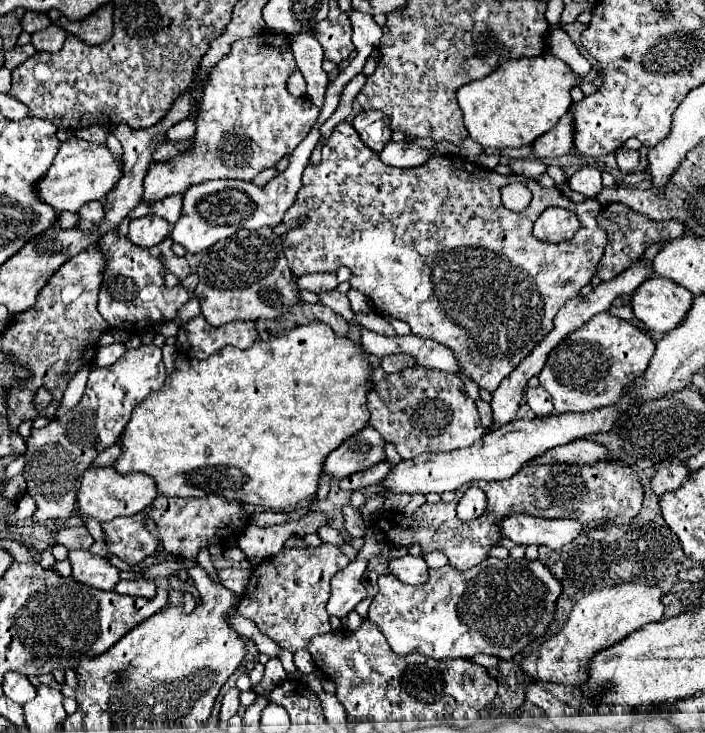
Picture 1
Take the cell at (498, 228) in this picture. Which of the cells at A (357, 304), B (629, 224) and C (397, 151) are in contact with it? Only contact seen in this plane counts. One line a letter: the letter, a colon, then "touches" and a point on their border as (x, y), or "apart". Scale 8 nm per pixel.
A: touches (364, 295)
B: touches (606, 238)
C: touches (404, 167)

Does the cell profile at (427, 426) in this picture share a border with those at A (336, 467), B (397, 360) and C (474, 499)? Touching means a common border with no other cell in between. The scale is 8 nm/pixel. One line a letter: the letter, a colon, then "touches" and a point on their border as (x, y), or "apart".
A: touches (377, 431)
B: touches (401, 368)
C: apart

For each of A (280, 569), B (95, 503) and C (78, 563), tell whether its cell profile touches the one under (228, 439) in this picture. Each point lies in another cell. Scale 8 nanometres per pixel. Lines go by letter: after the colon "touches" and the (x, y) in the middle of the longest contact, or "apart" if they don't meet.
A: apart
B: touches (142, 473)
C: apart

